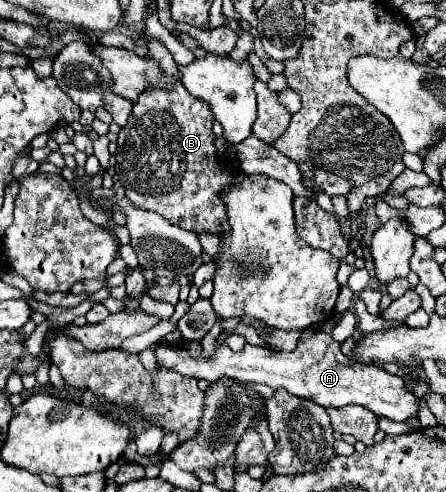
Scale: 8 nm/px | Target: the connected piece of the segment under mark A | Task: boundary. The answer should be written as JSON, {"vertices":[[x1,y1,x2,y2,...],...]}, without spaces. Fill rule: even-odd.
{"vertices":[[318,331,312,339,298,343,294,351,280,351,280,353,272,353,256,345,246,345,242,351,234,353,226,343,222,347,216,343,216,351,212,359,206,359,204,355,200,359,194,359,186,351,184,341,178,343,178,347,180,349,176,351,172,345,160,345,156,349,158,363,168,369,176,369,182,375,192,375,196,379,218,381,228,377,228,379,238,379,242,383,266,383,272,389,284,387,286,391,310,399,326,409,362,405,374,411,376,415,398,423,418,417,420,411,420,399,406,389,400,377,386,373,378,365,358,365,356,361,350,361,350,357,346,357,340,351,340,345,332,339,332,335,324,331]]}

